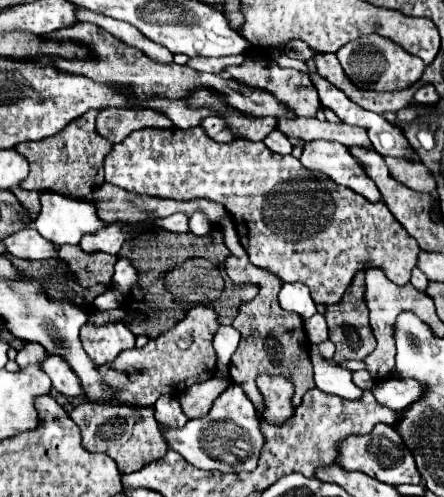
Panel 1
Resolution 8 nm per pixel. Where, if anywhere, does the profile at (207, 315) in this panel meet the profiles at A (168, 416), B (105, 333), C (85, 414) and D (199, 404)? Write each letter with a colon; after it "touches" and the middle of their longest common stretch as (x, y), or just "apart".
A: touches (164, 395)
B: touches (117, 356)
C: touches (134, 405)
D: touches (195, 383)

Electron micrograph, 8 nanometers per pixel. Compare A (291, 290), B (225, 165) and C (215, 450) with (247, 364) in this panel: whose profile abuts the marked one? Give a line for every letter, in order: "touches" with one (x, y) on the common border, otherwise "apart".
A: touches (283, 308)
B: touches (247, 254)
C: touches (250, 400)

